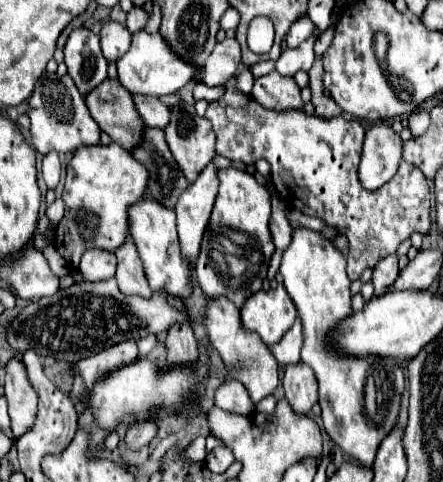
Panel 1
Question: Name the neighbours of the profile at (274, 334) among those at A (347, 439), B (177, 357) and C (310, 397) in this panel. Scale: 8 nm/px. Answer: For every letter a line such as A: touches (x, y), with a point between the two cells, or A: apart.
A: touches (291, 299)
B: apart
C: apart

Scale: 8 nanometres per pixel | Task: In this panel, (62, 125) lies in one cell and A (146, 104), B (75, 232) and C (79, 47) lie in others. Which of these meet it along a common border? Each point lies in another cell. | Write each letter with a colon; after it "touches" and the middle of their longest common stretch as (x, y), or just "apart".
A: apart
B: touches (85, 145)
C: touches (75, 84)

